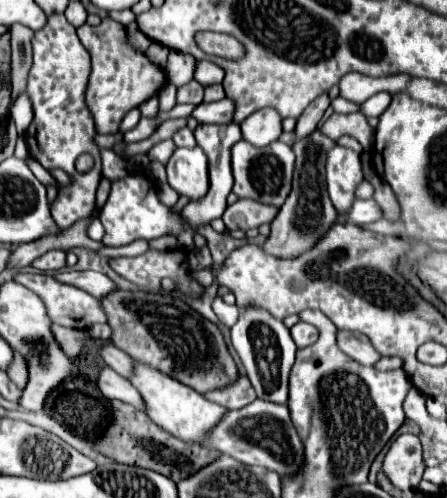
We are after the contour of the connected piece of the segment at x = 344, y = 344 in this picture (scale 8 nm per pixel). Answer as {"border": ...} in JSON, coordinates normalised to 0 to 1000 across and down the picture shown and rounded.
{"border":[[[756,667],[756,699],[783,715],[787,723],[823,735],[823,731],[841,731],[855,715],[837,703],[832,687],[823,683],[823,675],[805,671],[805,667]]]}

